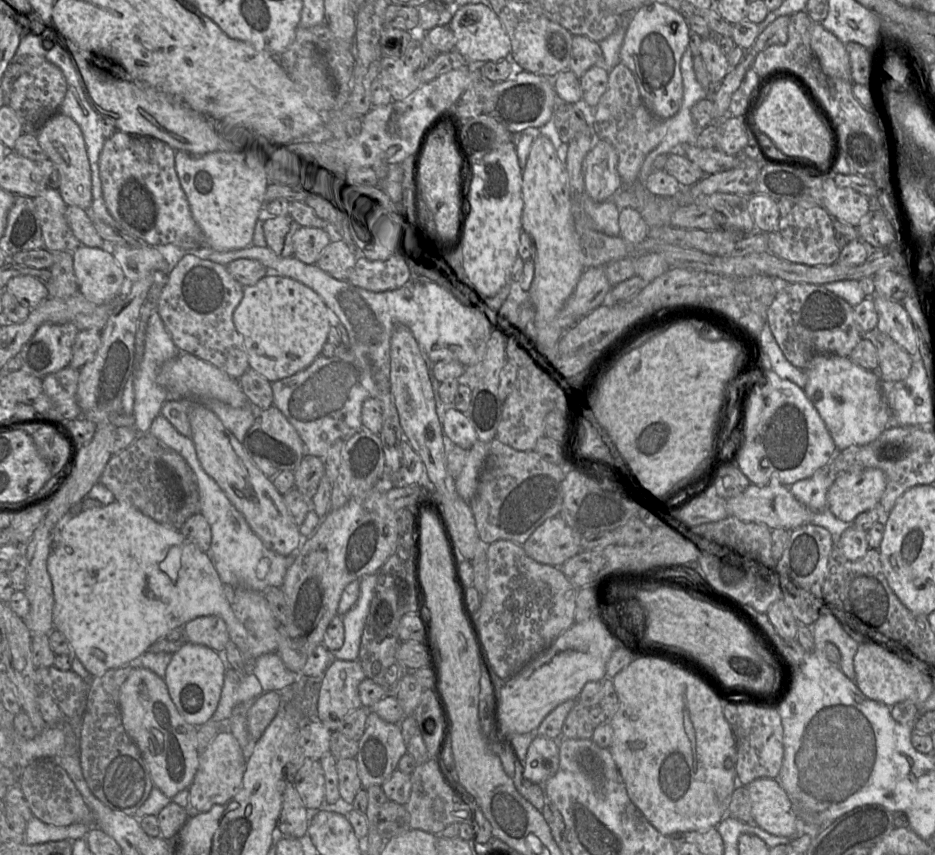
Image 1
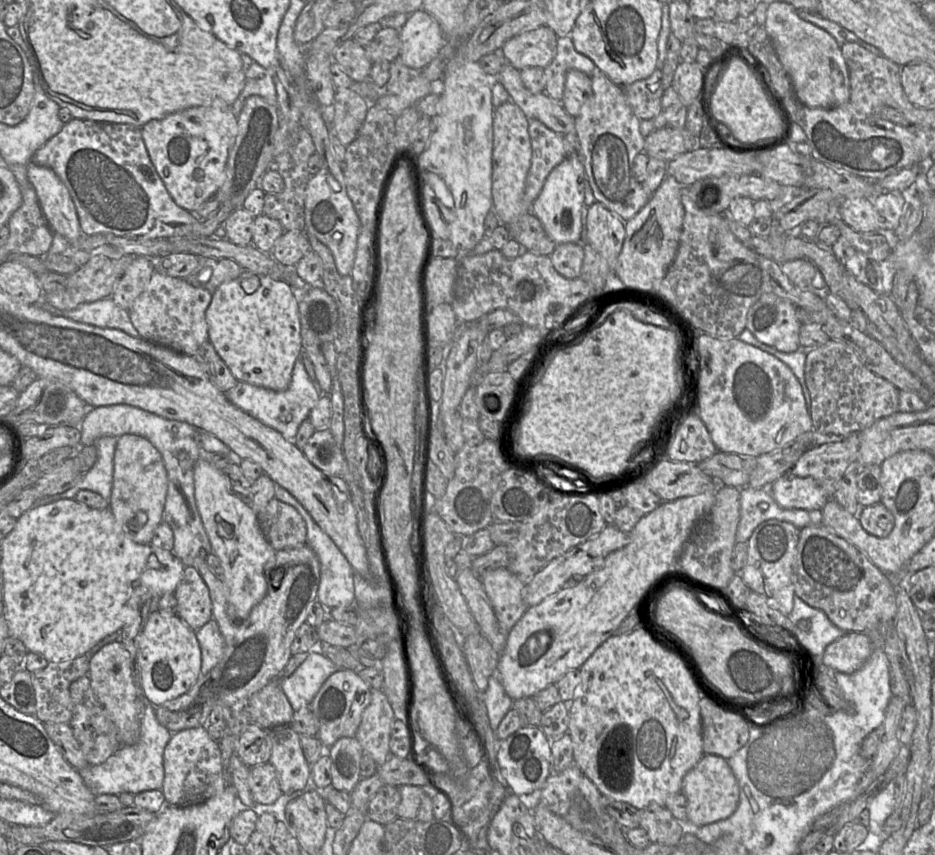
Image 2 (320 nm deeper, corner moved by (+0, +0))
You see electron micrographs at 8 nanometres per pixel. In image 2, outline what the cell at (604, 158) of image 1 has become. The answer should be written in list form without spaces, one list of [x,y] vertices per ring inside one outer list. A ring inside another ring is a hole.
[[[566,157],[549,173],[540,194],[530,205],[530,212],[539,219],[556,245],[581,242],[584,180],[587,180],[584,164],[576,158]]]

